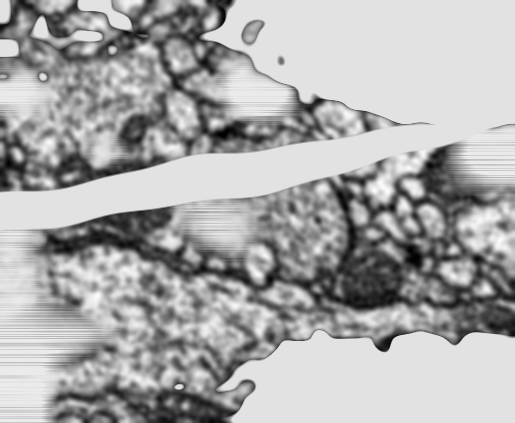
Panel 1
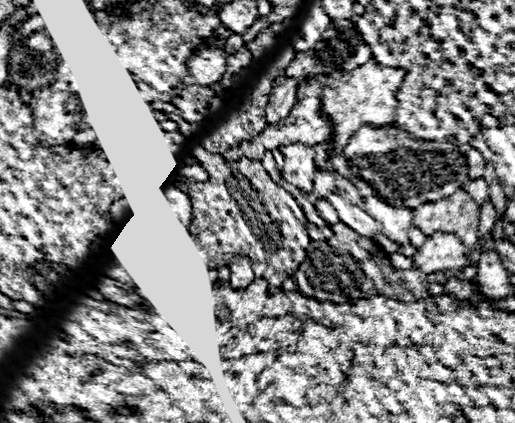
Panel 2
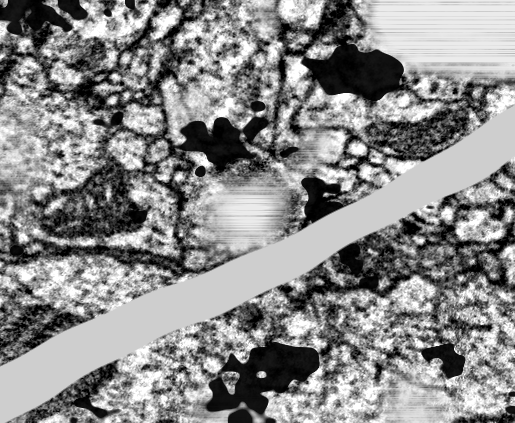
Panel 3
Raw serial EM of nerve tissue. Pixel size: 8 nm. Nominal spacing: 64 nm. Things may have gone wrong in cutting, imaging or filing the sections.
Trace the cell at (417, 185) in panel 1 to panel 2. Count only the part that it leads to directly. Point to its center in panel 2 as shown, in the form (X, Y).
(349, 189)

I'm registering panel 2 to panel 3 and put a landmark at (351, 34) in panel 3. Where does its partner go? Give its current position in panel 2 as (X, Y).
(352, 61)

